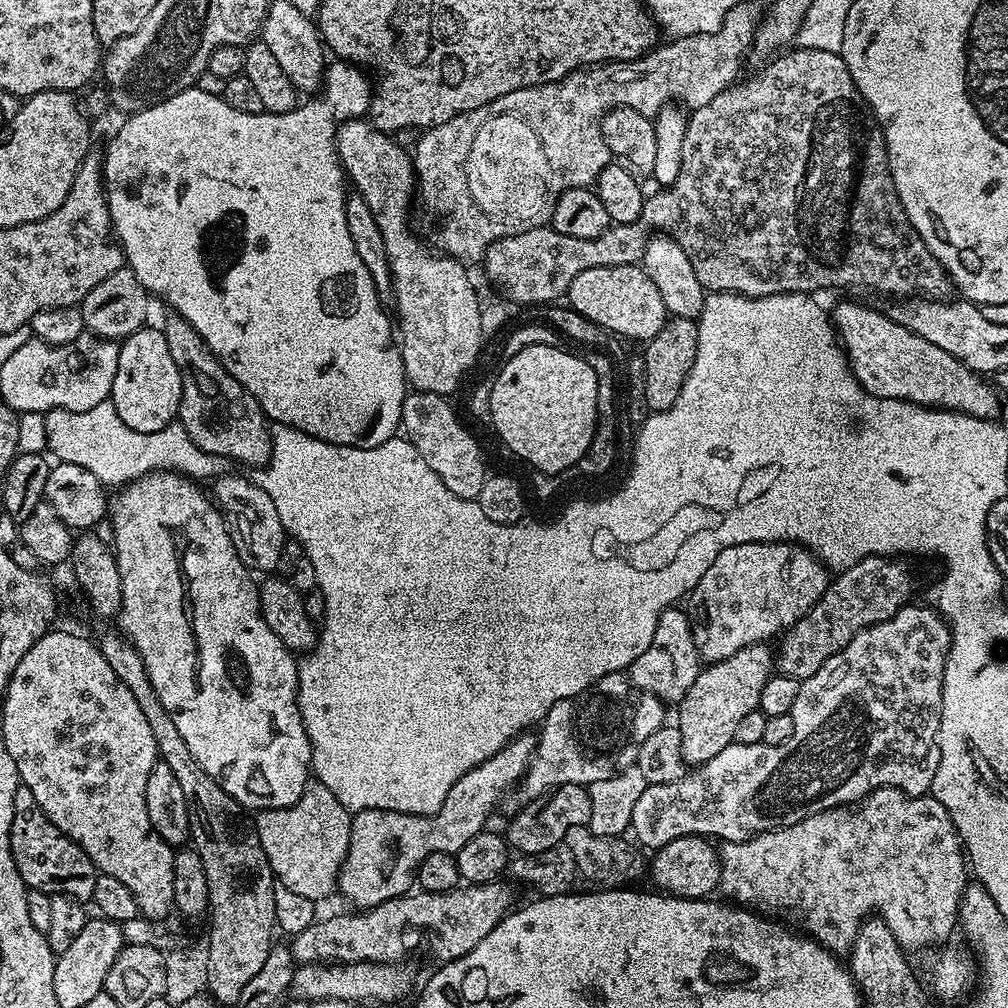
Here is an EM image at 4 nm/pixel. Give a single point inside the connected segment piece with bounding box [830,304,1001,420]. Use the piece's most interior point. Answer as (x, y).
(889, 361)

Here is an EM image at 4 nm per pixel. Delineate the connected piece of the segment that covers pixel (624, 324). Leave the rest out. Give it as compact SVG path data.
M634 264L582 270L582 274L570 282L566 300L578 314L590 318L590 322L602 326L608 332L615 332L621 338L629 336L641 342L655 338L662 330L664 321L669 319L662 294L658 294L658 286L650 282L643 267Z

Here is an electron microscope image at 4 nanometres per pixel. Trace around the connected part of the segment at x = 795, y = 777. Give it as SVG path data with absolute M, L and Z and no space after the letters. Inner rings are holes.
M931 606L912 607L902 607L886 622L878 622L874 626L862 630L846 647L838 650L838 654L830 657L820 667L818 674L810 674L810 678L800 681L798 699L795 700L790 713L794 718L794 734L790 734L790 738L782 746L770 748L764 744L745 744L739 749L740 756L732 756L734 752L729 747L722 750L722 754L714 754L714 758L710 758L695 770L689 771L678 782L649 784L634 807L630 832L635 843L645 849L655 850L666 846L666 842L674 842L674 838L702 836L715 838L720 842L737 844L763 832L772 832L776 828L794 826L808 816L813 816L819 812L828 812L831 808L855 805L857 802L863 801L865 796L877 792L879 788L896 788L907 796L922 796L931 793L934 774L938 774L942 686L944 685L944 667L948 661L948 649L952 647L952 634L948 621L935 608Z

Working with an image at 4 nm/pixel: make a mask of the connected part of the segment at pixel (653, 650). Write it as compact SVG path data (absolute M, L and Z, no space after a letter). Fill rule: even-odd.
M680 606L667 608L660 616L658 630L656 631L656 641L651 648L646 650L646 654L638 654L629 668L626 675L631 680L633 687L641 688L644 692L649 692L664 701L665 705L679 705L680 699L694 686L694 678L698 678L702 667L700 651L694 642L692 633L693 621Z

